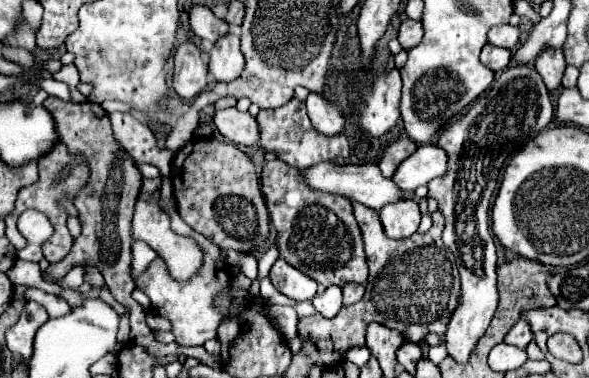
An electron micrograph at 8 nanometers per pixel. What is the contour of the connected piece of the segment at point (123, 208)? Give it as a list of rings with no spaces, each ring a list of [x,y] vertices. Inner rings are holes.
[[[48,97],[47,101],[43,103],[43,107],[53,115],[53,121],[55,121],[55,131],[59,135],[59,139],[67,145],[67,149],[71,153],[81,153],[85,155],[85,159],[89,161],[89,169],[91,169],[91,175],[89,175],[89,181],[87,185],[77,193],[75,197],[75,207],[79,209],[79,219],[83,223],[83,231],[81,235],[75,239],[71,251],[67,257],[63,257],[59,263],[55,265],[49,265],[49,269],[43,273],[43,279],[45,281],[53,281],[53,279],[61,279],[67,275],[67,271],[71,271],[73,267],[77,265],[93,265],[101,271],[101,275],[105,277],[105,283],[111,291],[111,295],[125,307],[129,307],[129,319],[131,319],[131,343],[135,345],[143,345],[147,351],[155,351],[155,355],[159,355],[159,351],[155,349],[155,345],[159,345],[159,341],[155,341],[153,337],[153,331],[145,325],[145,313],[143,313],[143,307],[131,297],[133,289],[135,289],[135,283],[131,279],[131,219],[133,219],[133,207],[135,207],[135,201],[139,197],[139,191],[141,191],[141,183],[143,183],[143,177],[141,173],[137,171],[135,163],[127,157],[127,153],[123,149],[119,149],[115,137],[113,137],[113,131],[111,131],[111,125],[109,125],[109,115],[105,113],[105,109],[97,103],[89,104],[76,104],[70,101],[61,101],[61,99],[55,97]]]

